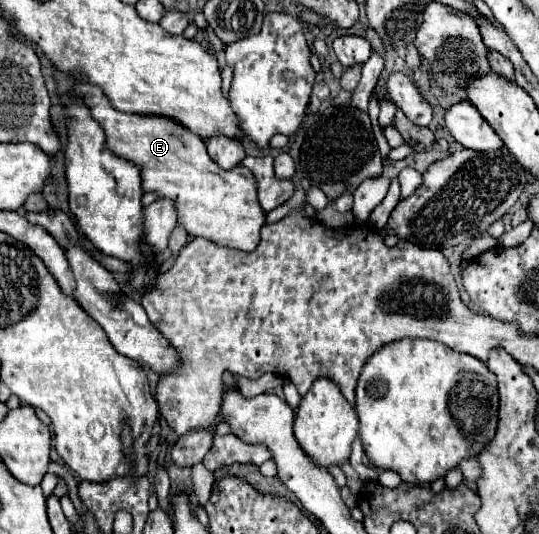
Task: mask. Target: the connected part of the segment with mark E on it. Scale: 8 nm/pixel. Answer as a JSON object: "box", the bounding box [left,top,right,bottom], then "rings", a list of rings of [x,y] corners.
{"box":[77,85,265,251],"rings":[[[77,85],[77,97],[81,97],[91,109],[91,117],[103,127],[105,149],[141,169],[143,193],[155,191],[159,199],[173,201],[177,223],[185,227],[189,237],[203,237],[217,245],[241,251],[253,251],[257,247],[265,213],[257,201],[257,187],[247,167],[237,165],[229,171],[221,169],[205,151],[201,137],[171,117],[109,109],[109,101],[99,87]]]}

